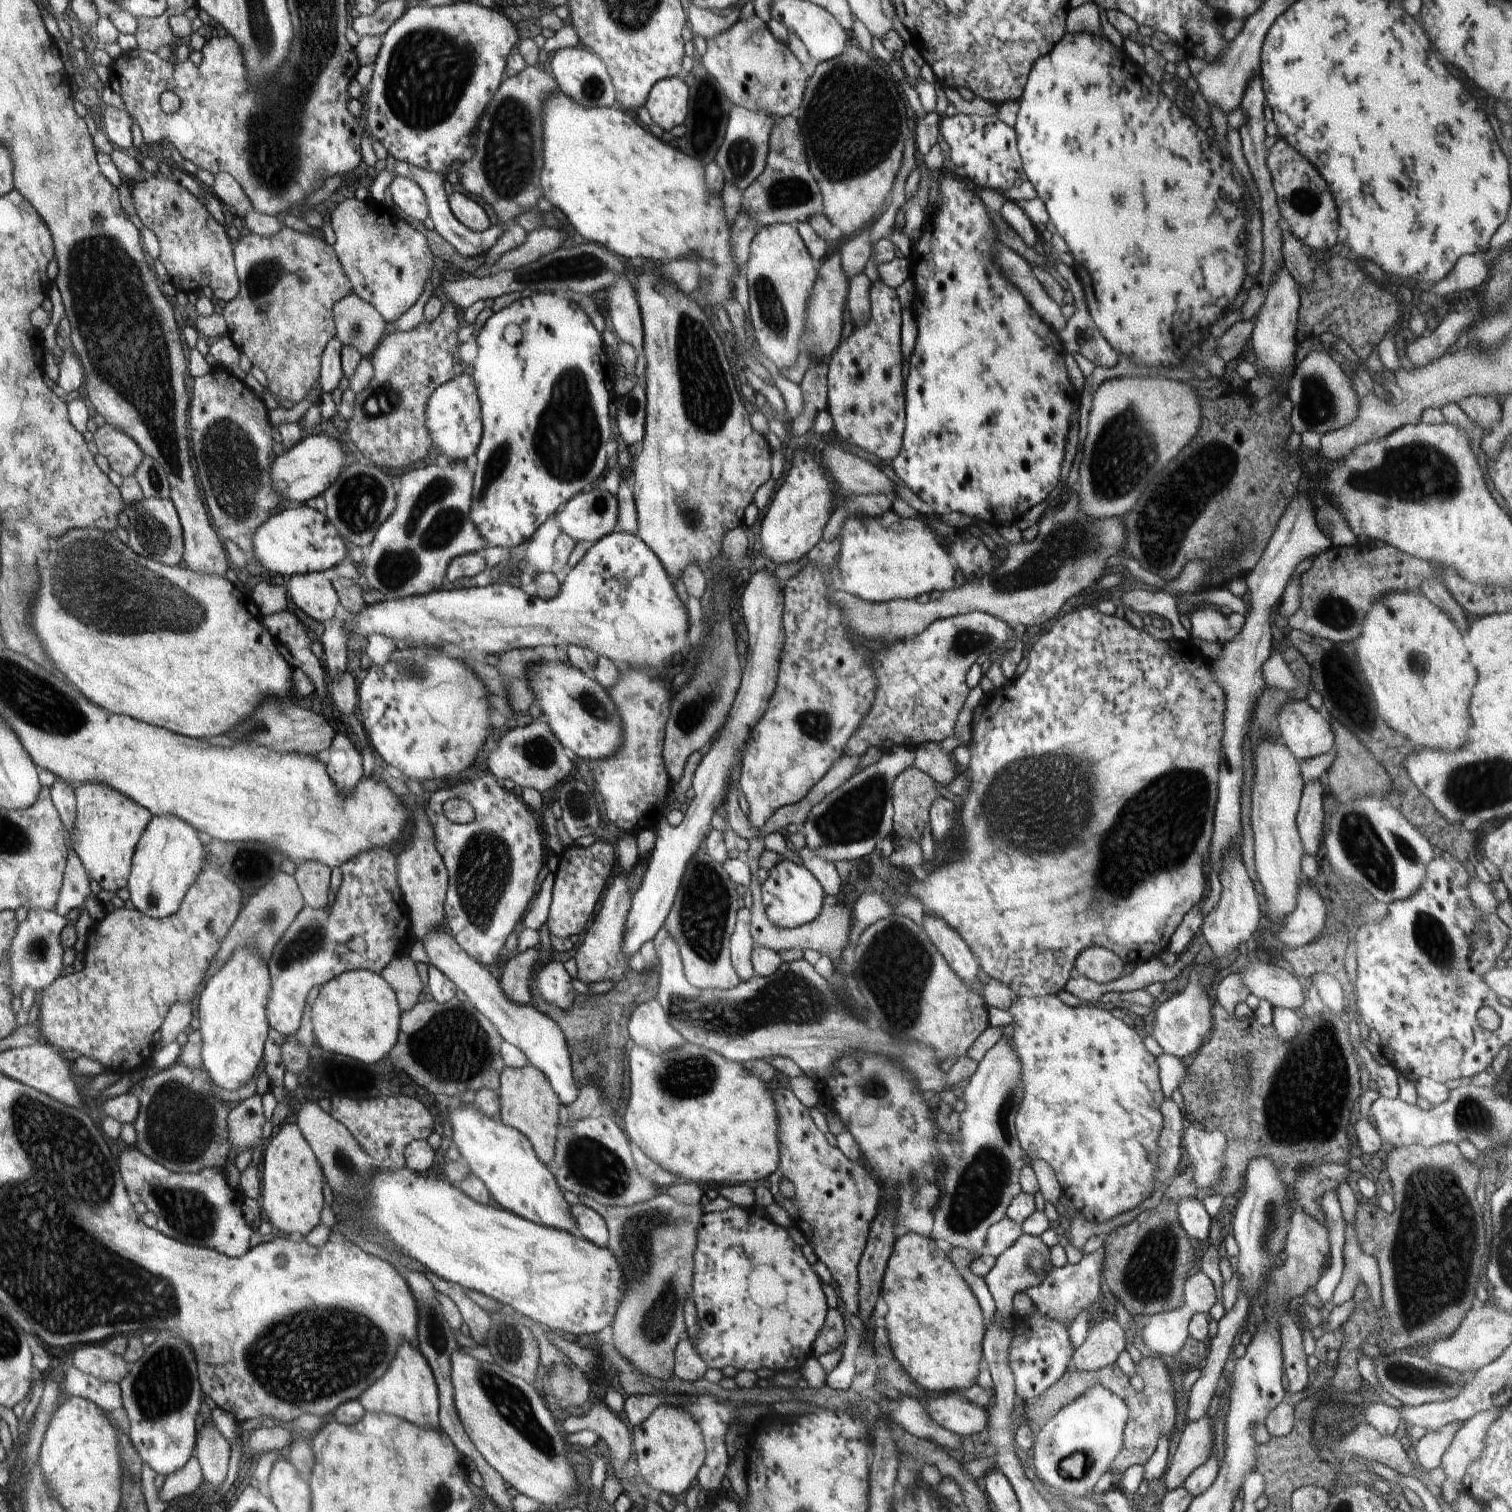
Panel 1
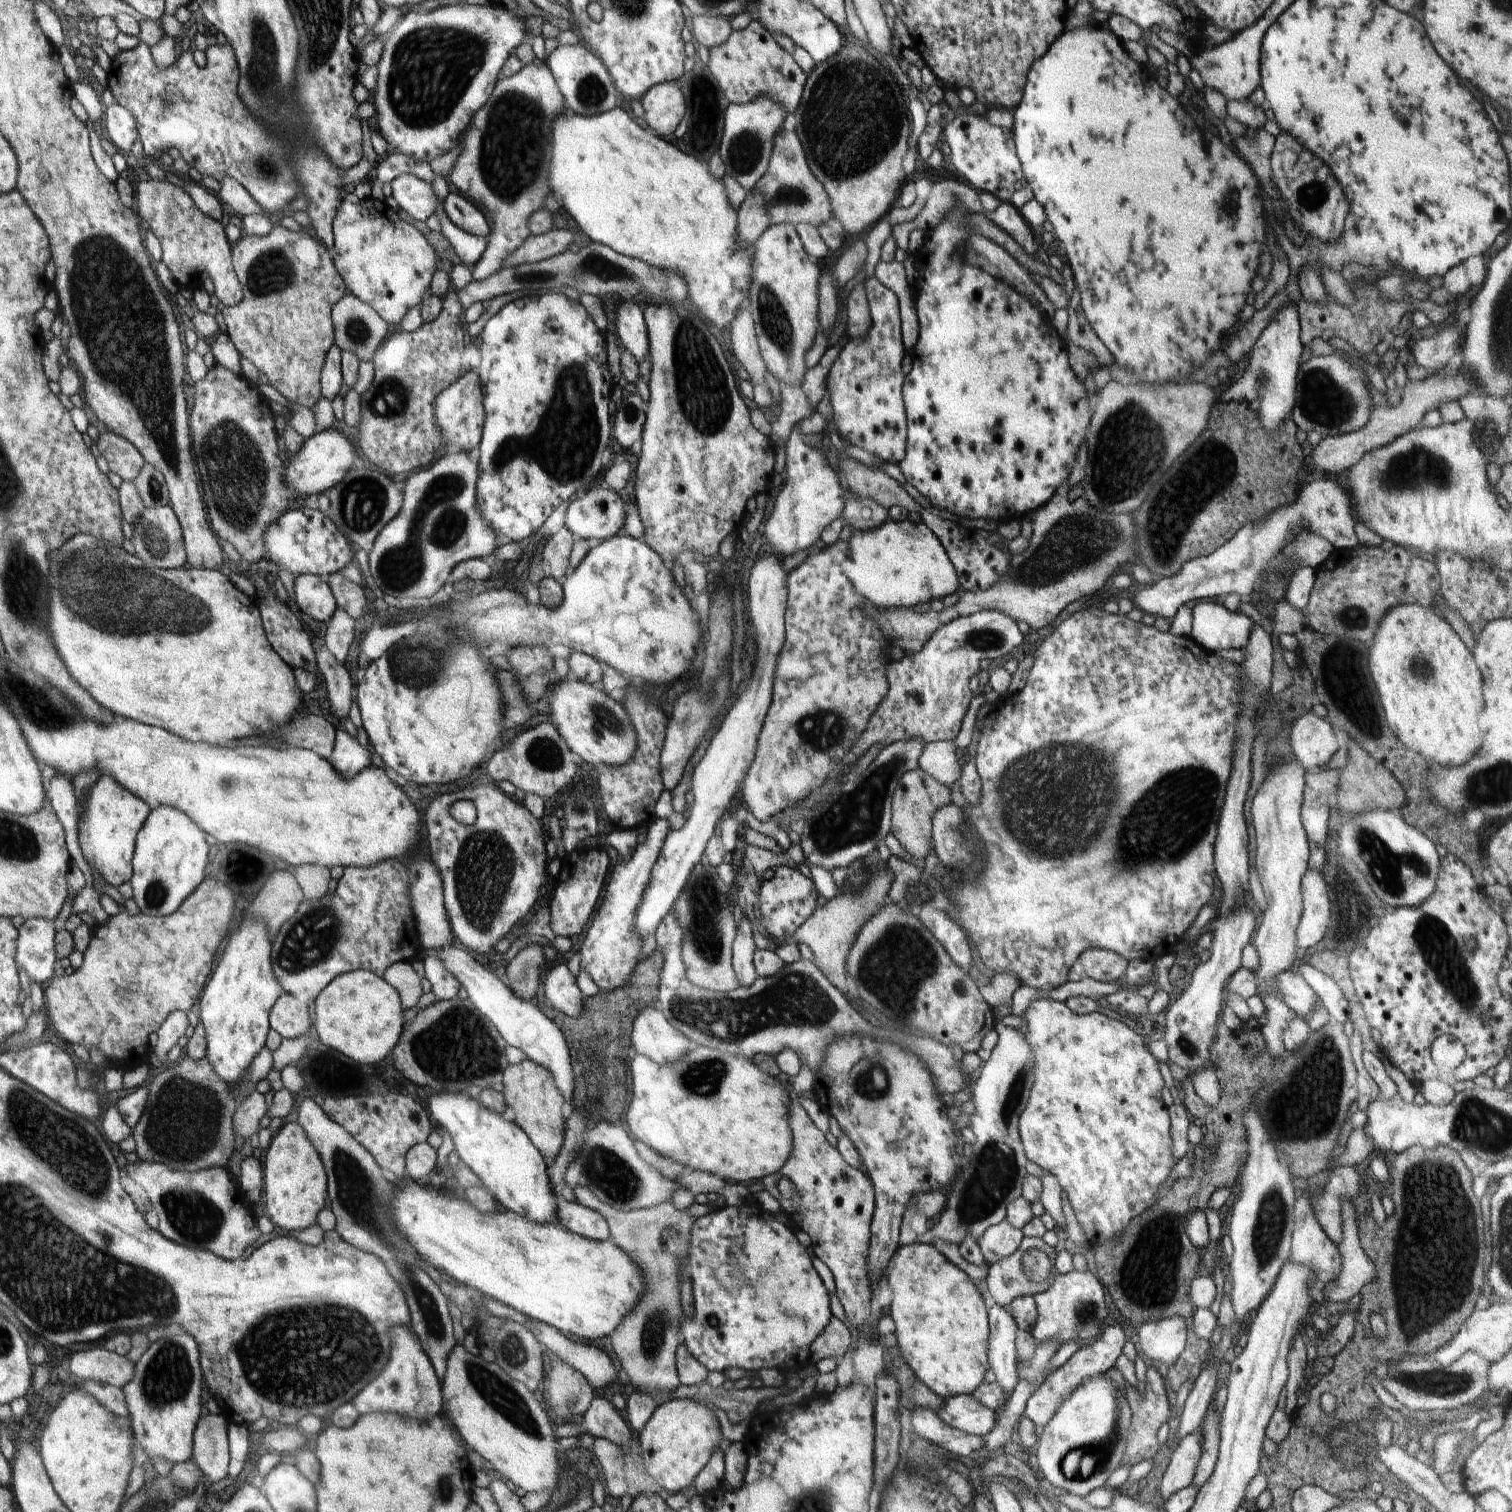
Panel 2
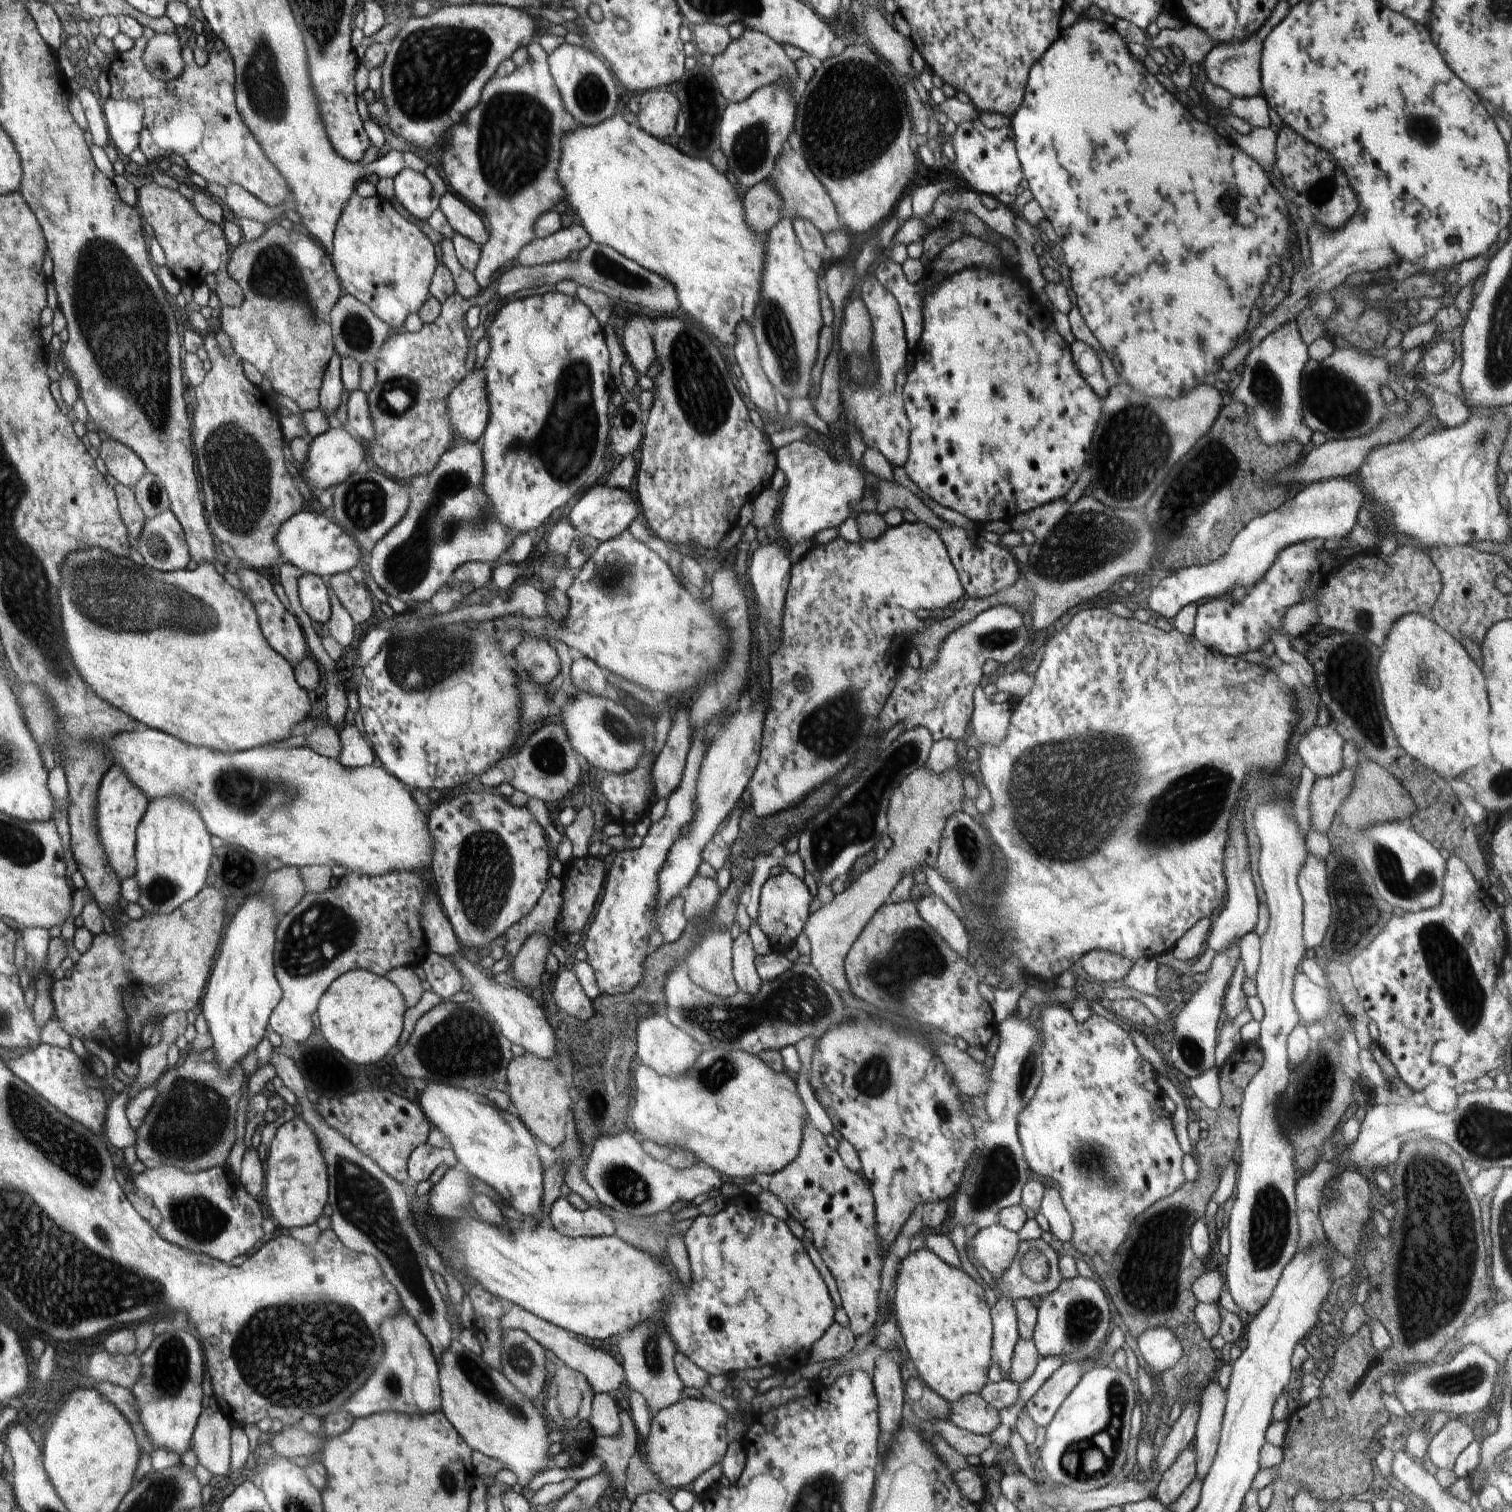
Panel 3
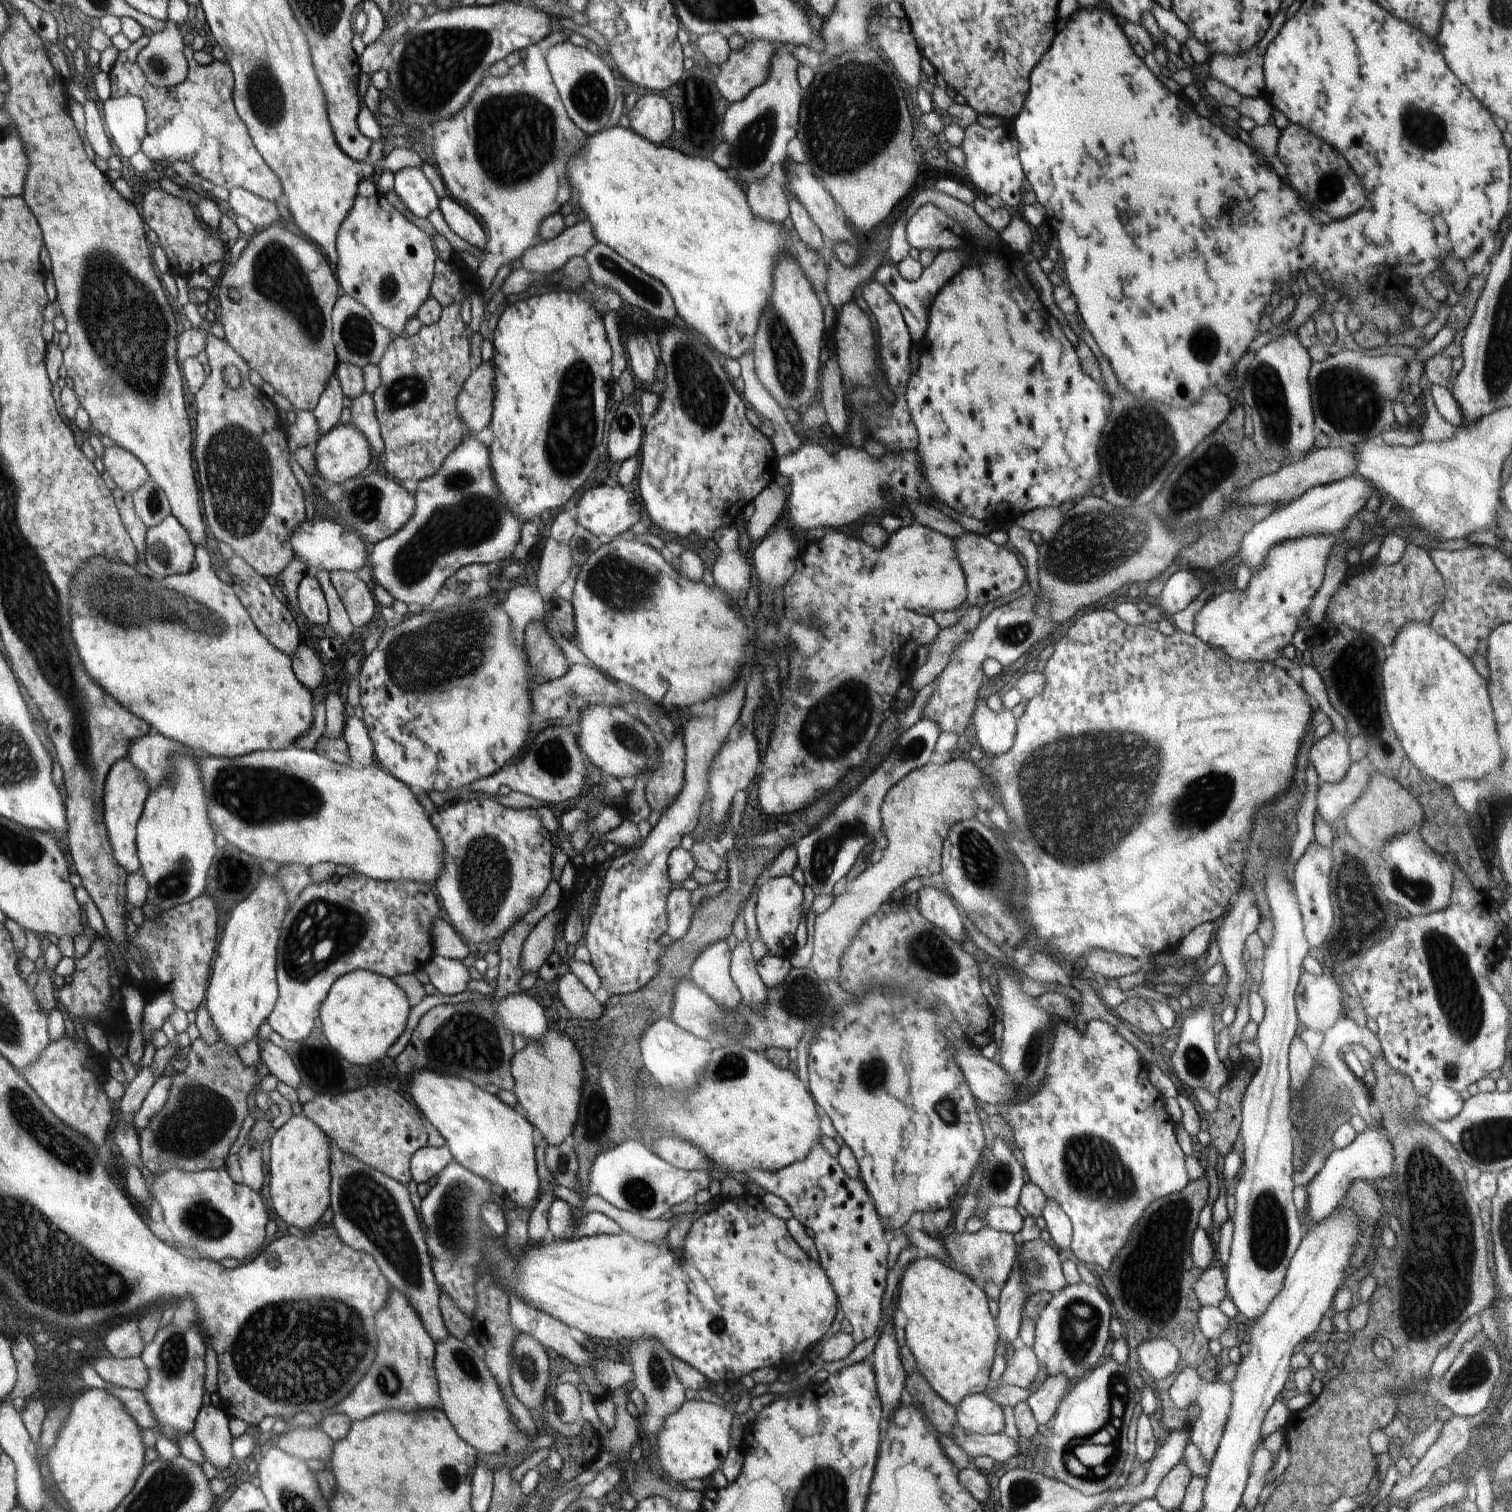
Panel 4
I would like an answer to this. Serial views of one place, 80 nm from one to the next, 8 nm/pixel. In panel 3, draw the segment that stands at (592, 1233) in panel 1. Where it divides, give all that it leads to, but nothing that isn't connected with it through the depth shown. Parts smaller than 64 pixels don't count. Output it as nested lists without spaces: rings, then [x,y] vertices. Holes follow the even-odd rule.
[[[558,1198],[549,1212],[548,1223],[569,1238],[602,1238],[616,1232],[614,1222],[600,1210],[578,1210],[566,1198]]]

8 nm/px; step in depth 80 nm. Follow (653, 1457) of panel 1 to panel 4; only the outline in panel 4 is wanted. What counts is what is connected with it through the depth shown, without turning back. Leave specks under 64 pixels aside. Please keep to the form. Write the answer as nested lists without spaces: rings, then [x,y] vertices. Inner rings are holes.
[[[684,1401],[676,1412],[665,1417],[664,1426],[653,1440],[656,1451],[659,1446],[658,1456],[662,1468],[668,1473],[669,1479],[680,1482],[688,1480],[705,1480],[712,1477],[716,1470],[720,1469],[728,1451],[731,1449],[730,1426],[734,1418],[734,1409],[723,1407],[716,1403],[706,1401]]]

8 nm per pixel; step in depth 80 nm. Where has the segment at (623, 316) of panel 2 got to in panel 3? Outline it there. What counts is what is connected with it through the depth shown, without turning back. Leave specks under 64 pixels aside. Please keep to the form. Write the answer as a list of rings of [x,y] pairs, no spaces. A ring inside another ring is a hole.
[[[634,314],[626,320],[622,332],[622,348],[638,375],[646,375],[656,356],[645,314]]]

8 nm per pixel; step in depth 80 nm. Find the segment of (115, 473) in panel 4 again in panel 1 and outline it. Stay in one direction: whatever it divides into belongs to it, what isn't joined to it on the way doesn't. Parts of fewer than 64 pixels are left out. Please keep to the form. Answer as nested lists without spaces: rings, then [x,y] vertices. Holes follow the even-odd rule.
[[[106,423],[93,434],[98,452],[107,458],[110,468],[126,478],[132,476],[145,455],[127,434]]]

